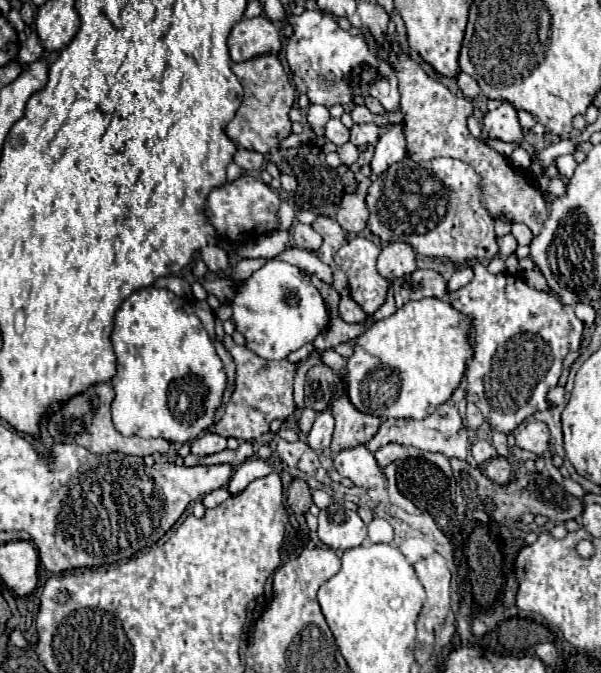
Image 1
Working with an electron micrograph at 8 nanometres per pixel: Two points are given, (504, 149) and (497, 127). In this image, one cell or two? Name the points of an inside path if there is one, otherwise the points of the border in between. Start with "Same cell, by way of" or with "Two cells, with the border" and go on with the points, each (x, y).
Two cells, with the border (485, 136), (488, 136), (491, 139), (501, 140), (509, 144), (517, 144), (517, 146), (519, 147)

